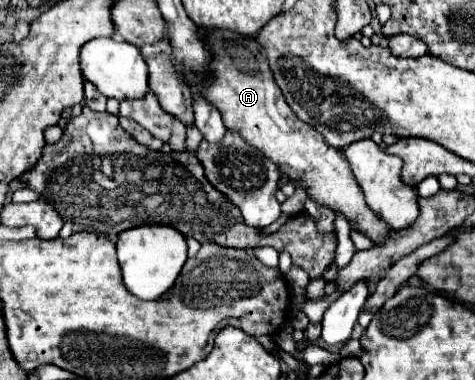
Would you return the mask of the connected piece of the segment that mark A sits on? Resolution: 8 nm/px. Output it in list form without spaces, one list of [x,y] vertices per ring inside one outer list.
[[[230,31],[208,33],[208,45],[212,45],[216,51],[216,57],[212,61],[214,77],[208,81],[206,93],[208,101],[220,109],[224,125],[232,131],[240,131],[240,135],[252,147],[258,147],[266,157],[270,157],[282,169],[282,173],[290,175],[292,181],[300,179],[308,197],[332,211],[344,213],[348,221],[356,221],[360,231],[380,245],[380,241],[384,241],[384,237],[390,233],[388,225],[384,225],[384,221],[380,221],[368,209],[364,195],[352,177],[350,165],[340,157],[338,149],[324,145],[324,137],[320,137],[316,129],[302,123],[292,113],[286,99],[282,97],[280,87],[274,81],[262,45],[256,39],[246,39]]]

